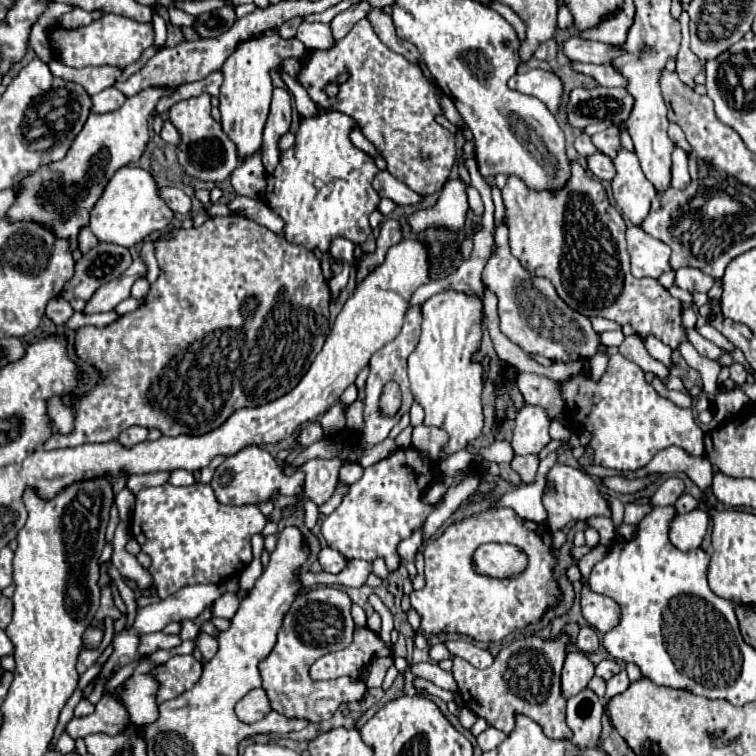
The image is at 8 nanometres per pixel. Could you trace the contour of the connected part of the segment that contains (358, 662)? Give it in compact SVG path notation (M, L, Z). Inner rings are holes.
M367 627L355 631L355 641L341 651L323 655L311 665L313 679L337 679L349 675L353 679L361 677L363 665L367 665L375 655L393 653L393 649L385 649L379 635L369 631Z

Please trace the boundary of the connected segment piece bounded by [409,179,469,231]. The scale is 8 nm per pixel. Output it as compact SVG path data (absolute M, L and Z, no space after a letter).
M451 179L441 189L441 197L439 197L437 205L411 215L409 225L413 227L413 231L427 229L431 225L449 227L449 229L457 231L463 227L467 209L469 209L469 205L467 205L467 193L465 193L463 181Z

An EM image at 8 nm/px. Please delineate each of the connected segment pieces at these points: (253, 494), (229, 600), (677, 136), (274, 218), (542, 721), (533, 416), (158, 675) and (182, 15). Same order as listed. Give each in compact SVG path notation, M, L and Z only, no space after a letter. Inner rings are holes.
M251 445L241 449L239 453L227 457L215 471L211 479L211 487L215 497L223 505L261 505L271 499L271 495L299 495L303 491L303 473L295 473L295 477L287 477L281 465L271 457L269 451L263 447Z
M225 593L213 604L212 617L231 619L235 615L237 607L239 607L239 595Z
M675 123L669 125L669 137L671 137L671 141L673 141L675 145L683 147L685 151L689 151L689 143L685 141L685 135L683 135L683 131L681 131L679 125L675 125Z
M235 197L235 199L229 203L229 207L231 207L233 211L243 211L243 215L245 215L247 219L257 221L259 225L271 229L271 231L277 233L277 235L283 235L285 221L283 221L277 213L273 213L263 201L259 201L259 199L249 199L249 197Z
M565 631L559 633L555 639L527 635L501 649L495 655L493 665L487 669L475 669L465 659L455 657L453 675L463 705L477 717L485 719L489 727L495 727L503 733L509 731L509 713L523 713L537 721L547 737L571 739L571 729L567 727L565 713L567 699L561 695L561 669L567 643L571 643L571 635Z
M525 405L515 419L511 447L515 455L537 455L549 441L549 417L535 405Z
M173 655L167 663L157 665L151 675L159 683L155 701L163 703L189 691L201 677L201 663L193 655Z
M175 7L169 9L169 15L171 15L171 23L173 23L173 25L179 25L179 27L189 27L189 25L193 25L193 23L197 21L195 15L189 15L189 13L179 11L179 9L175 9Z

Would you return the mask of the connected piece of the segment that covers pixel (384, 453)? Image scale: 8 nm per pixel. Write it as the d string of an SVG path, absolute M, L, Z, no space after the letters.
M388 437L371 449L365 449L359 463L365 469L371 465L374 465L375 463L378 463L381 459L387 458L396 449L397 446L395 440Z

